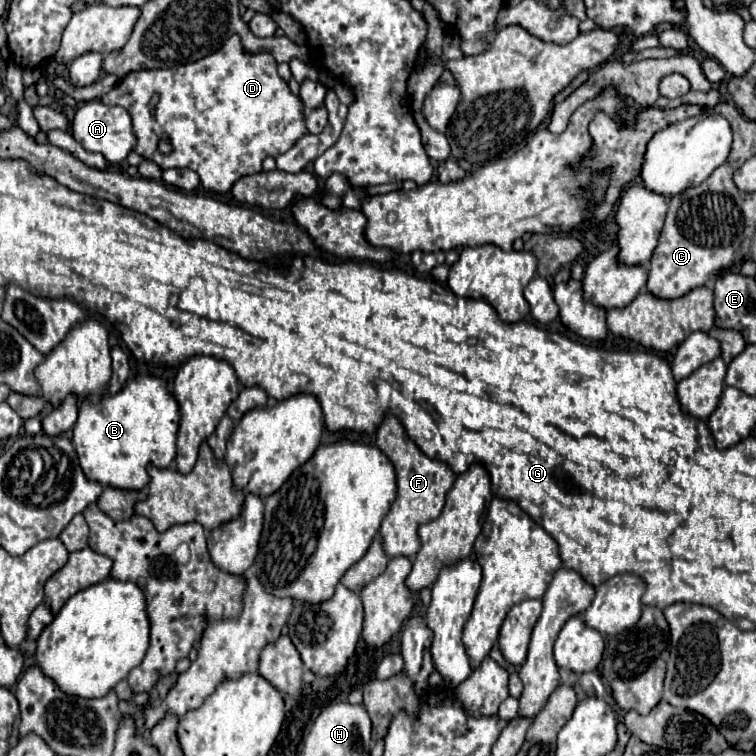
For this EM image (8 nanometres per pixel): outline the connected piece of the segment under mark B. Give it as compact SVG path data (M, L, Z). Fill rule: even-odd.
M138 374L130 378L120 392L84 398L78 410L78 420L74 424L72 444L76 448L80 466L90 480L100 482L102 486L112 484L114 488L140 490L150 482L146 466L152 462L158 468L168 468L176 458L176 434L180 424L180 406L176 398L168 392L164 378L154 378L150 374Z

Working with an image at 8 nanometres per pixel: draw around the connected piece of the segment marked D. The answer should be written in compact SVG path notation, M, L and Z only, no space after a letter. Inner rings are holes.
M232 36L218 52L192 62L182 64L174 68L156 68L156 70L136 70L130 72L118 86L114 86L108 94L104 94L100 100L110 106L124 106L134 124L134 132L138 138L136 152L144 158L156 162L162 170L168 168L190 168L198 172L202 186L210 192L228 192L232 184L240 176L256 174L262 170L264 158L280 156L286 150L290 150L304 134L308 134L306 128L306 116L304 116L304 102L294 96L288 88L288 84L278 76L276 70L278 62L272 54L248 54L242 50L240 38ZM148 92L158 92L160 102L156 116L148 112ZM166 134L170 142L174 142L174 152L170 156L164 156L158 152L160 136Z

